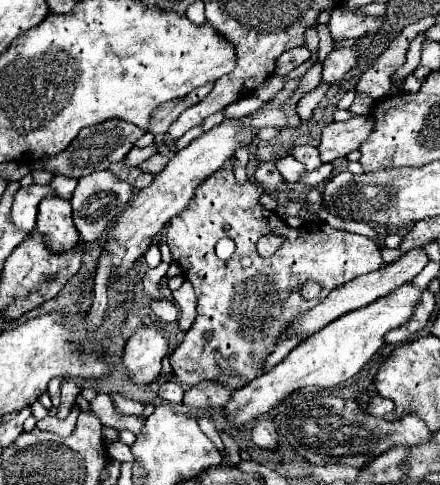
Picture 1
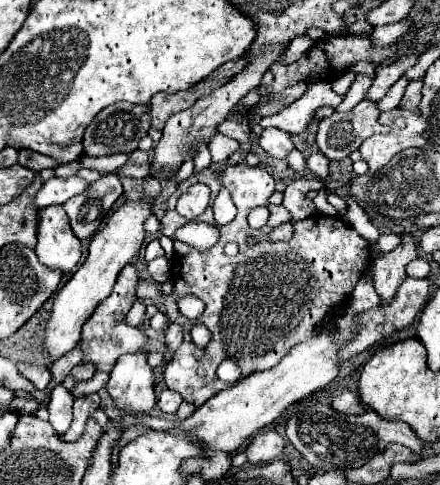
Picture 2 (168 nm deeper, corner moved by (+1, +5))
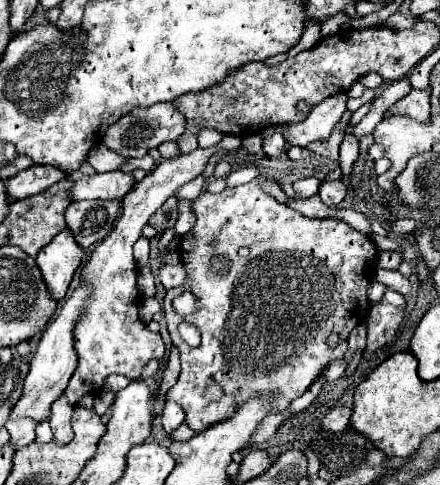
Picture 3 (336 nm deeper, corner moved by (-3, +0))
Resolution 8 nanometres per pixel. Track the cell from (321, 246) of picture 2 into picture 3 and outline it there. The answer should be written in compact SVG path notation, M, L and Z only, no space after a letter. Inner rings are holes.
M258 176L248 184L226 188L220 194L202 190L202 194L192 200L196 224L180 238L180 260L186 268L188 280L184 286L166 292L162 308L172 342L180 348L182 372L178 382L168 390L166 400L184 408L186 424L194 432L208 428L218 420L226 420L242 400L258 392L272 392L276 396L274 412L286 410L288 404L302 396L330 362L344 356L350 330L366 320L370 308L366 288L374 278L378 260L378 248L372 238L360 234L342 220L314 220L302 216L264 192L260 186L264 180L268 180L268 176ZM212 258L230 260L230 270L216 272L212 268ZM186 290L198 298L200 310L192 316L178 316L172 310L172 298ZM180 322L192 322L200 330L202 344L198 348L192 348L182 340L178 332ZM332 332L340 336L336 348L326 344Z

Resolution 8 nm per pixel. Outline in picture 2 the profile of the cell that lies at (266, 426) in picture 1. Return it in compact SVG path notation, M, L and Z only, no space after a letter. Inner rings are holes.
M262 429L252 441L250 445L244 449L244 455L248 459L248 463L270 463L274 461L284 449L284 439L272 429Z

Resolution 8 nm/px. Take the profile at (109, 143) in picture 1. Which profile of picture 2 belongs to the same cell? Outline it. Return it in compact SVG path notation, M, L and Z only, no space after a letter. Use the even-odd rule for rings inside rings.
M114 103L102 109L84 131L84 153L88 157L102 157L102 155L136 151L140 139L146 137L148 131L152 129L148 109L150 105L132 105L132 103Z

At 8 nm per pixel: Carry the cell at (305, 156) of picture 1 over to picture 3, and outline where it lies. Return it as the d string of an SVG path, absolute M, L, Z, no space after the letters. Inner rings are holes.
M334 180L334 182L322 182L318 196L322 198L322 202L330 208L336 208L344 196L346 196L346 186L342 184L342 180Z

